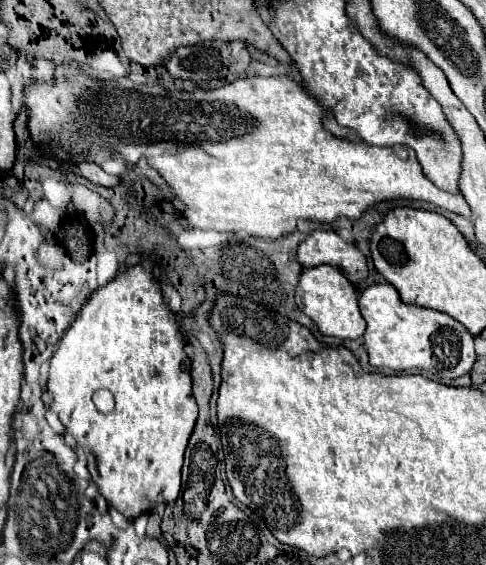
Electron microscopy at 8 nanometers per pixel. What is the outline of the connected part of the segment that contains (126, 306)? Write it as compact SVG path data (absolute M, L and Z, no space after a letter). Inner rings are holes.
M141 264L133 266L133 268L127 268L123 274L119 274L115 280L111 280L107 286L99 288L89 300L87 304L81 308L81 316L71 324L71 328L65 332L65 336L61 338L59 342L59 348L57 352L53 354L51 358L51 366L49 366L49 378L47 378L47 384L45 384L45 390L51 394L51 402L49 402L49 410L51 412L57 412L61 424L65 426L63 428L63 436L71 436L75 438L75 448L77 450L83 450L87 454L87 470L91 474L91 480L93 484L99 488L99 494L107 500L109 508L121 512L127 520L135 520L139 518L141 514L151 514L155 510L157 504L173 504L179 496L179 490L181 490L181 466L183 466L183 454L185 454L185 448L187 448L187 440L191 436L191 430L193 430L193 424L197 420L197 402L191 394L191 378L189 378L189 366L191 366L191 360L187 358L187 354L183 352L183 336L179 332L179 326L177 326L177 320L175 320L175 314L163 304L163 296L159 292L159 284L157 284L157 278L153 278L151 270L145 270ZM97 390L109 390L115 398L115 408L109 412L109 414L101 414L97 408L95 408L95 402L93 402L93 394Z

